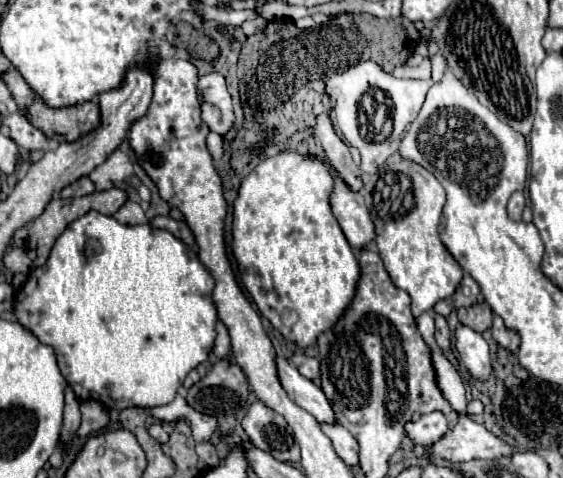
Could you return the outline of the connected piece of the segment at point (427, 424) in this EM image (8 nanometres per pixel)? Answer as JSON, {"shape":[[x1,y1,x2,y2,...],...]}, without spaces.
{"shape":[[431,412,431,414,423,414,419,420,415,422,407,422,405,432,407,436,421,446,429,446,431,442,437,442,445,432,447,432,447,420,443,414,439,412]]}

